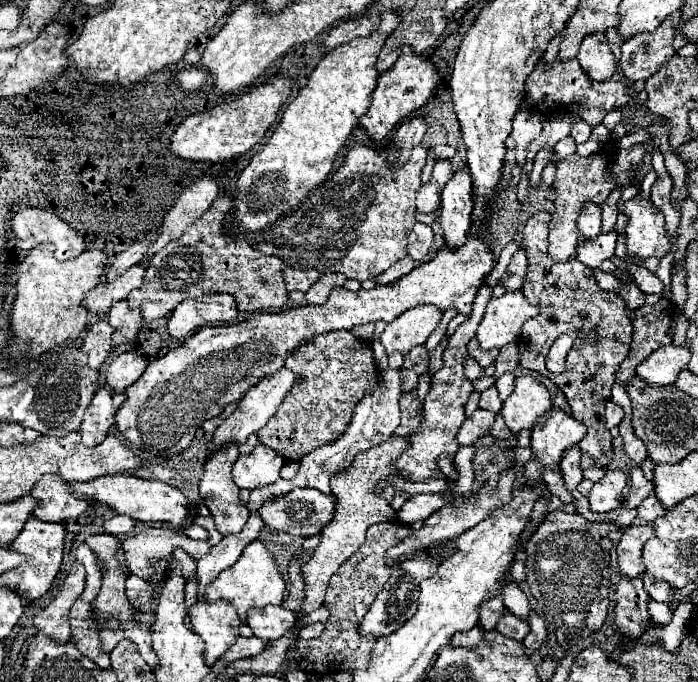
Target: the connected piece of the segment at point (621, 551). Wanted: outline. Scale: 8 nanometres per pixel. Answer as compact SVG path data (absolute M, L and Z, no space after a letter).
M634 524L624 530L616 550L618 550L618 568L624 576L640 576L644 572L642 548L654 536L650 524Z

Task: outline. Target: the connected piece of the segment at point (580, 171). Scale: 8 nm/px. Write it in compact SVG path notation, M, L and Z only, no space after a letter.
M610 140L608 142L608 150L602 146L598 152L590 154L590 156L578 156L578 154L572 154L564 160L556 160L556 152L550 154L550 162L556 166L556 180L554 180L554 188L558 192L558 198L554 202L556 206L556 212L552 214L552 220L550 220L550 238L548 238L548 254L552 254L552 258L556 260L568 260L574 256L576 248L578 248L578 230L576 230L576 220L578 220L578 214L582 210L582 206L586 202L594 202L594 204L602 204L608 194L618 186L616 178L610 178L610 164L614 160L614 154L616 154L616 142Z

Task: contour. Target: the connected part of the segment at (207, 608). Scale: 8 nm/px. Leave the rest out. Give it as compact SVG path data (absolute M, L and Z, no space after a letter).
M198 602L190 608L188 614L192 630L204 642L206 666L212 666L238 638L240 618L236 614L236 608L228 606L228 602Z

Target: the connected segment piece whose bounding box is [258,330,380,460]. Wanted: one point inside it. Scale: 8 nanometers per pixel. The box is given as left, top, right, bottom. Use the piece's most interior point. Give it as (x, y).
(334, 371)

